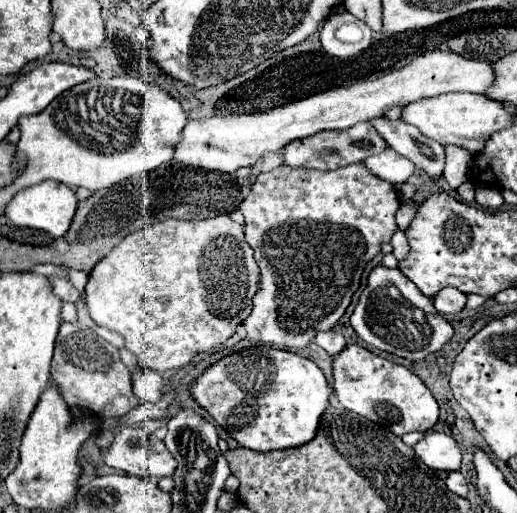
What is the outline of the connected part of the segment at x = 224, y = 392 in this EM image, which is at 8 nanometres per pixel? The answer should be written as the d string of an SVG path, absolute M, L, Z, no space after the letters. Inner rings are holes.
M250 346L248 350L224 356L222 360L206 368L204 374L192 382L190 394L198 402L198 406L204 408L210 414L210 418L222 430L226 430L242 448L256 452L270 452L280 448L302 446L316 436L316 428L320 416L328 408L332 388L328 386L322 370L308 358L268 346Z

